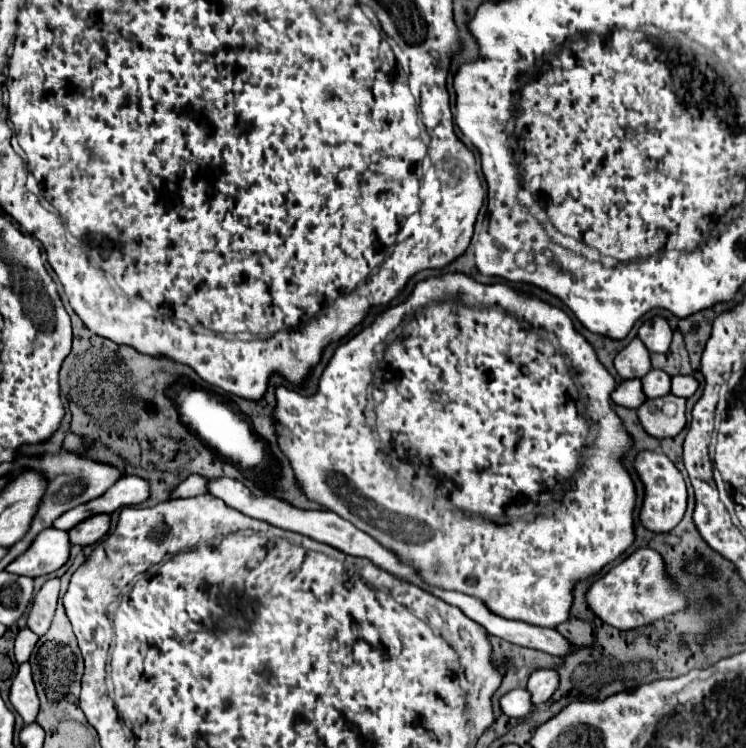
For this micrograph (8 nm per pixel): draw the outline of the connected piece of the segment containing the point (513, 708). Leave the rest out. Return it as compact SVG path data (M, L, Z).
M521 688L509 690L505 696L501 696L499 704L501 704L503 714L509 718L525 718L533 710L529 692L521 690Z

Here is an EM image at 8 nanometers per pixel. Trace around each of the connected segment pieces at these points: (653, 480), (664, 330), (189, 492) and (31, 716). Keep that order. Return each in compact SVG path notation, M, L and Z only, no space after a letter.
M651 450L639 452L635 462L633 462L633 468L635 468L635 472L645 488L643 506L639 512L641 526L645 526L651 532L671 530L673 524L677 524L683 518L685 506L687 506L687 490L685 490L685 482L683 482L681 472L675 468L675 464L665 454L657 454Z
M655 316L653 320L645 322L645 324L639 328L639 334L637 334L637 336L639 336L639 340L645 344L645 348L647 348L649 352L661 354L661 352L669 350L673 332L671 332L669 324L667 324L661 316Z
M189 476L187 480L183 480L171 494L169 494L169 500L175 500L175 498L189 498L189 496L201 496L207 492L207 478L203 476Z
M27 662L19 666L19 670L13 678L13 684L9 690L9 700L25 724L35 722L37 712L39 712L39 698L37 698L35 684L31 678L31 666Z

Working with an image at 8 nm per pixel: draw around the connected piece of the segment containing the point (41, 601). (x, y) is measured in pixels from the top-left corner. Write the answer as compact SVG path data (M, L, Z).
M59 578L47 580L35 594L33 606L27 618L27 628L33 630L37 636L43 636L49 630L55 614L57 598L59 598Z

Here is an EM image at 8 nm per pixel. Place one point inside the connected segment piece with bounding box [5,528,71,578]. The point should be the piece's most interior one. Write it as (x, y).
(50, 551)

